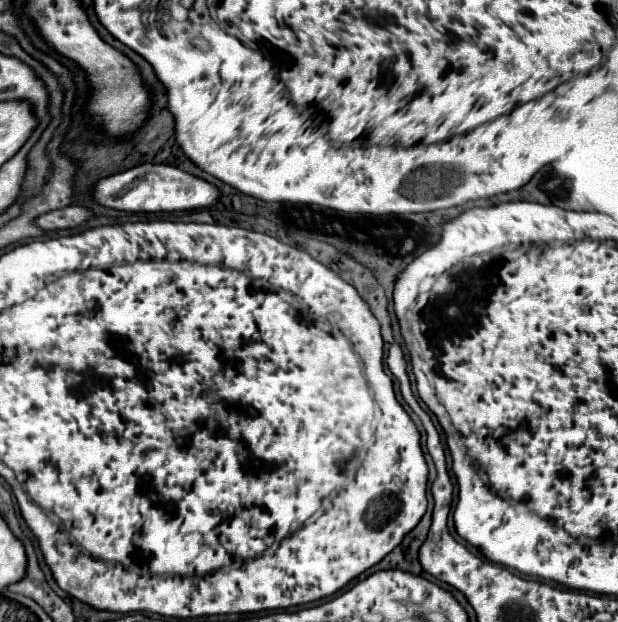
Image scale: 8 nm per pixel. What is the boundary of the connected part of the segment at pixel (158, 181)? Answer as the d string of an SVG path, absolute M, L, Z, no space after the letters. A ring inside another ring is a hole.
M144 163L124 173L100 179L92 187L92 197L98 205L118 209L118 211L132 211L132 213L202 209L212 205L218 199L218 195L220 195L218 189L204 179L198 179L178 167L152 165L152 163Z

